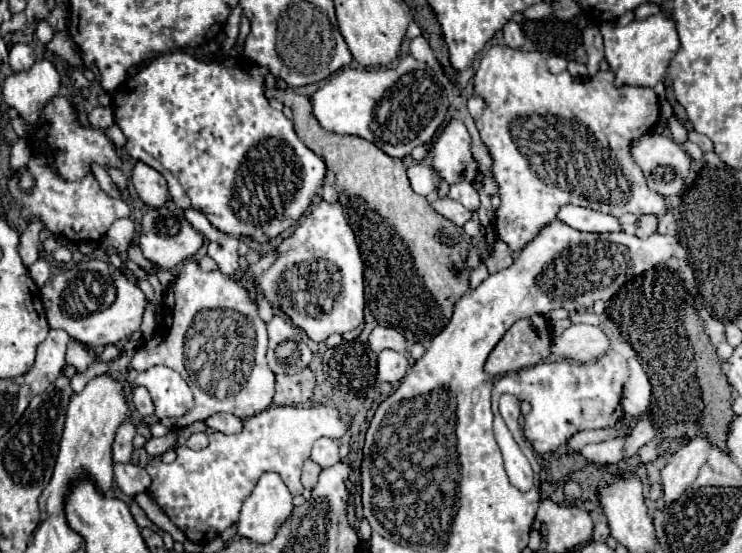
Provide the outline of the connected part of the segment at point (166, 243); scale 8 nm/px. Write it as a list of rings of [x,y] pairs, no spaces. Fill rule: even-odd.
[[[150,208],[142,218],[142,234],[140,234],[140,248],[144,256],[156,264],[158,268],[172,270],[184,260],[192,258],[204,244],[204,236],[186,220],[184,212],[180,208]]]

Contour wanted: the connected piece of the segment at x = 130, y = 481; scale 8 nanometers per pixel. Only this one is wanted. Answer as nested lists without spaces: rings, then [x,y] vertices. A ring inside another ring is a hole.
[[[114,464],[114,480],[118,488],[128,494],[136,496],[140,492],[146,492],[150,488],[150,476],[142,466],[136,464]]]

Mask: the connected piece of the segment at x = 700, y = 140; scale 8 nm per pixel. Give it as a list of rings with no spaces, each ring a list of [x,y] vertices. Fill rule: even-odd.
[[[690,130],[690,132],[688,132],[688,138],[690,138],[692,142],[696,142],[696,144],[702,148],[702,152],[710,152],[710,150],[714,148],[712,140],[710,140],[710,138],[706,138],[704,134],[698,134],[696,130]]]

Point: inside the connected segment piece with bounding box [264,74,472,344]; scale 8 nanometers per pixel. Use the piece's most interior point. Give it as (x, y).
(407, 247)

